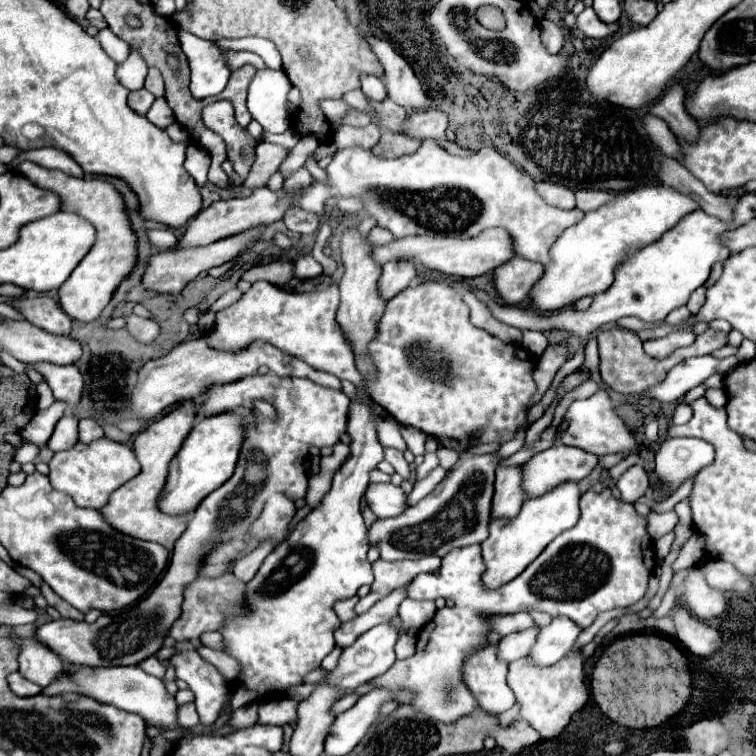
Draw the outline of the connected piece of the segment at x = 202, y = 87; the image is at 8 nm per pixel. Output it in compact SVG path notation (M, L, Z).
M178 30L180 48L190 62L190 92L194 98L216 96L224 90L230 70L224 64L222 50L186 30Z

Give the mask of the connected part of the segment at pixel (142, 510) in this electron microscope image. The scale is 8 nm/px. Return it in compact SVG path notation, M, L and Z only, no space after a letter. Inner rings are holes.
M186 402L186 404L178 406L178 408L174 408L172 412L168 412L166 416L162 416L162 418L154 420L152 424L148 424L146 430L142 430L136 436L134 454L136 454L138 462L142 464L142 472L136 478L128 480L118 490L114 490L112 498L108 500L108 506L104 506L104 510L100 510L104 514L104 520L114 530L120 530L122 534L130 534L130 536L140 538L140 540L158 542L166 550L172 550L178 536L186 530L186 524L188 524L190 516L166 516L166 514L162 514L158 510L156 500L158 500L158 494L160 494L160 490L162 490L162 486L166 482L170 460L180 450L182 440L188 436L188 432L194 426L194 420L196 420L194 410L196 410L196 402Z

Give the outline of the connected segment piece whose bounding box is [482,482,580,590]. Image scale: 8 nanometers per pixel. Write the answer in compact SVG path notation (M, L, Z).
M564 482L558 488L546 492L540 498L526 500L522 504L520 514L514 520L494 520L490 522L490 536L482 542L482 558L484 558L484 574L482 586L486 590L496 590L506 582L514 580L518 574L526 570L526 566L538 558L538 554L564 530L572 528L578 522L580 508L580 490L576 482Z

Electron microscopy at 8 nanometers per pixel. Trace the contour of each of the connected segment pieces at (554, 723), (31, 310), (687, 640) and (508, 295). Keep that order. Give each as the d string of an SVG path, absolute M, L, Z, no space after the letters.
M576 652L570 658L562 658L560 662L540 668L530 664L526 658L520 658L510 664L508 672L508 686L516 696L516 702L520 704L520 718L526 720L542 740L550 740L560 736L560 732L568 726L570 718L584 708L588 700L588 688L586 688L586 676L582 668L582 656Z
M50 296L18 298L12 300L10 304L14 304L30 324L44 328L50 334L62 334L62 336L70 334L70 318L68 314L64 314L64 310L58 306L54 298Z
M684 608L672 610L670 616L672 616L676 628L680 628L680 630L676 630L678 642L686 650L690 650L694 656L708 658L716 650L720 650L722 638L720 638L720 632L718 632L716 624L702 622L702 620L690 616L690 612L684 610Z
M514 256L512 260L494 270L492 282L500 300L504 300L504 304L516 306L528 296L530 288L536 284L542 272L544 272L542 264Z

